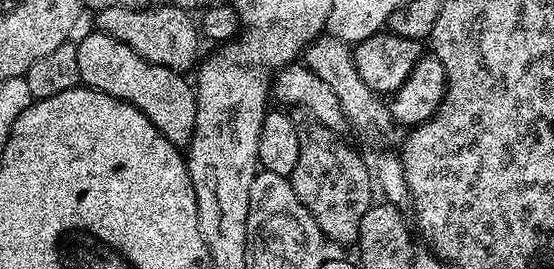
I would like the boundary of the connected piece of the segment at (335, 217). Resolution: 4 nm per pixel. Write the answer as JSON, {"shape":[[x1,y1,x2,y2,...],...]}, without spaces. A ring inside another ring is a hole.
{"shape":[[311,116,296,118,298,128,298,164,290,181,298,200,314,216,318,228,329,243,355,247,360,241,362,216,374,205,374,174,364,158,352,146,347,146,335,130,326,128]]}

